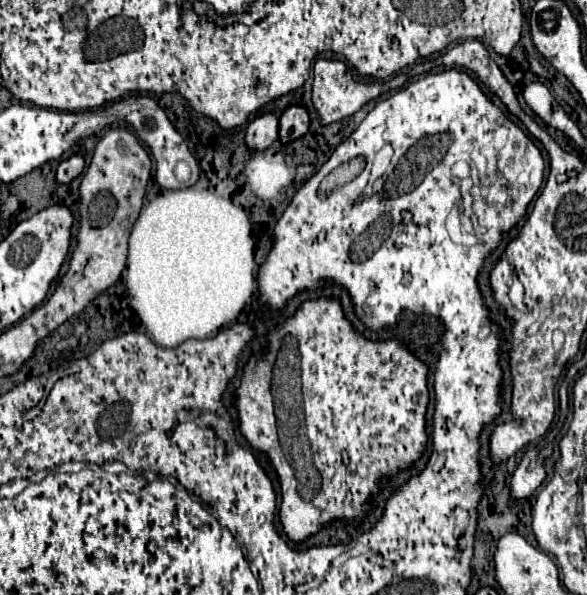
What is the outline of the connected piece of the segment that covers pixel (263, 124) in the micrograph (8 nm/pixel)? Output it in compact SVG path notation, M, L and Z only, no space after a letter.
M272 112L256 116L246 130L246 144L252 150L264 150L278 138L278 116Z

